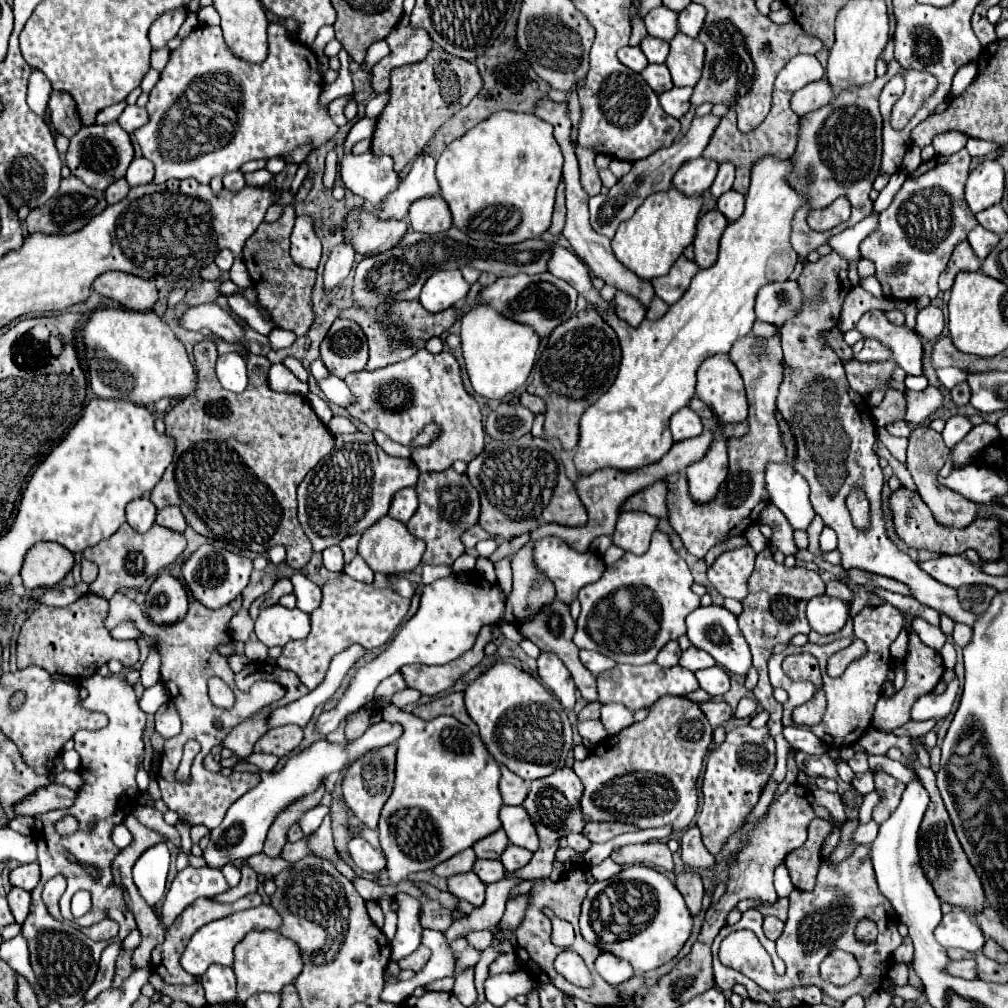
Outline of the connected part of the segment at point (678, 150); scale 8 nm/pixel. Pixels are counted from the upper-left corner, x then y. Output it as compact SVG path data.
M706 114L706 116L696 116L692 120L692 126L690 130L678 140L674 142L672 146L668 148L662 148L660 152L654 152L652 156L632 164L632 170L616 182L614 188L610 188L610 192L604 196L604 194L598 194L598 196L592 196L588 206L590 206L590 226L600 232L602 236L608 236L608 238L614 238L616 234L616 228L620 222L628 220L636 208L644 202L644 198L648 198L650 194L654 192L662 192L662 190L668 190L672 184L672 176L676 174L676 170L686 162L686 160L692 160L692 158L698 158L702 156L704 148L708 146L710 142L710 136L714 134L716 126L720 122L720 116L714 116L714 114Z

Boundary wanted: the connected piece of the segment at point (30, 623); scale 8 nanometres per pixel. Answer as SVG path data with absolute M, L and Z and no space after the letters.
M92 592L80 596L74 604L66 608L36 608L22 624L18 634L18 668L36 664L46 668L46 672L86 678L96 672L98 666L116 658L124 666L134 666L140 656L140 648L134 640L114 640L110 630L104 626L108 616L108 600Z

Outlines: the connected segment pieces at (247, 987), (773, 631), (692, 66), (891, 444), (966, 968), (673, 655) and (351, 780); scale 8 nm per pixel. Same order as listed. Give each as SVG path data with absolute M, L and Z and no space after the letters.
M264 930L264 932L248 932L234 948L234 974L238 980L238 996L236 1004L244 1004L248 996L258 992L280 992L286 984L298 978L302 970L300 948L294 940L284 938L280 932Z
M764 548L758 556L756 556L756 568L750 576L750 584L748 584L748 596L744 598L744 612L738 616L738 626L746 638L746 642L750 644L750 652L752 652L752 664L760 674L758 686L754 688L754 696L758 700L758 704L770 712L770 720L768 720L768 728L772 738L776 740L776 768L770 774L770 780L776 780L776 784L780 784L786 776L786 756L790 750L790 744L784 740L782 736L782 704L778 704L772 696L772 686L768 680L768 658L774 650L776 644L788 644L796 634L808 634L810 632L810 624L806 620L806 604L810 598L824 594L824 580L820 578L818 572L812 572L808 568L786 568L784 564L776 564L772 558L770 548Z
M678 32L670 40L666 66L672 74L674 86L696 86L704 68L704 44L698 38L688 38Z
M884 427L877 429L877 437L878 441L882 442L882 444L890 450L890 454L892 454L898 462L906 464L906 448L908 448L908 438L884 436Z
M960 960L960 962L948 962L946 972L952 976L960 976L964 980L976 978L976 962L974 960Z
M668 642L668 644L660 650L660 656L656 658L656 664L660 664L662 668L672 668L672 666L678 664L680 654L682 654L682 650L680 650L678 642Z
M388 744L376 750L366 752L364 756L360 756L346 772L346 778L342 782L342 790L344 790L344 802L348 804L348 808L358 816L358 820L376 830L378 826L378 816L382 806L386 804L386 800L392 794L394 788L394 768L396 768L396 744Z

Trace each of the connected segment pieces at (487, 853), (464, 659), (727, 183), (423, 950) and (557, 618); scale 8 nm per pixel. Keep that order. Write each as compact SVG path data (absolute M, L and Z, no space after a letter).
M500 828L498 832L482 838L480 842L476 842L472 848L476 852L478 858L490 858L490 860L498 860L504 852L504 848L508 846L508 836L506 832Z
M484 626L480 630L480 636L476 638L474 648L464 656L460 656L460 660L454 660L452 664L444 664L444 666L420 666L420 664L404 666L400 668L400 674L408 688L414 688L428 696L440 694L452 688L460 676L464 676L468 670L472 670L482 662L484 646L490 640L492 640L492 626Z
M722 162L718 176L710 188L710 192L714 194L714 198L718 198L720 194L732 190L732 182L734 182L734 164L732 162Z
M418 946L416 952L412 952L410 956L398 960L398 966L400 970L414 970L414 972L420 972L424 968L424 964L428 962L428 956L430 956L430 950L426 946Z
M554 600L548 608L544 608L544 610L540 612L540 616L536 616L536 620L530 620L528 624L518 626L518 628L520 628L520 632L522 632L530 642L534 642L542 652L552 652L552 654L556 654L556 656L564 662L564 666L570 670L570 674L572 674L572 678L574 678L574 682L576 682L576 688L580 690L580 694L582 694L582 698L584 698L586 702L596 702L596 700L598 700L596 676L592 676L592 674L584 668L584 664L578 660L578 648L576 648L576 644L572 644L572 636L574 636L574 630L576 630L576 622L572 620L570 608L568 608L566 604L560 604L558 600Z

